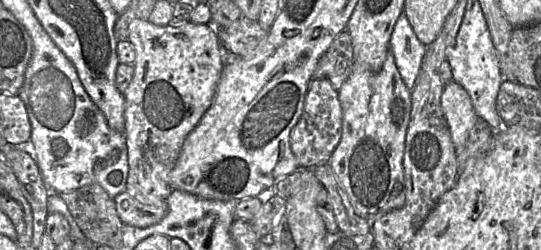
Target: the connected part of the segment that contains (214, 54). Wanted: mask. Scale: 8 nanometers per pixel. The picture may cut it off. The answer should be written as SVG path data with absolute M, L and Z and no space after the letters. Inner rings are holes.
M134 19L128 27L127 41L134 46L136 54L132 80L122 94L129 170L126 189L113 199L123 224L146 228L160 222L166 214L166 199L172 190L168 175L178 160L186 137L211 107L225 61L218 32L206 24L183 22L157 26L147 20Z

